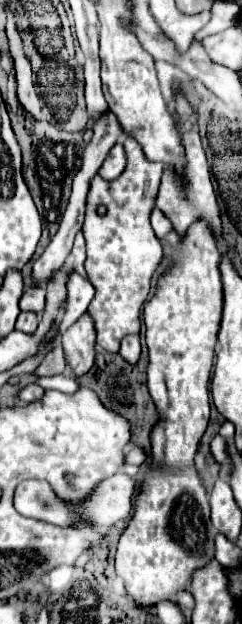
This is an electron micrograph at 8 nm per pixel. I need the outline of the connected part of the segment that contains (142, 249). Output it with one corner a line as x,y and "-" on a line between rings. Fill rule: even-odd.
126,136
124,138
124,150
128,156
128,164
124,168
124,172
116,178
116,180
104,180
102,176
94,176
90,180
90,188
88,188
88,196
86,196
86,220
82,226
84,238
86,238
86,274
88,280
94,284
96,288
96,296
92,298
88,312
96,324
96,342
98,346
102,346
106,352
118,352
120,348
120,340
128,334
138,334
140,332
140,316
142,316
142,306
148,300
150,294
150,282
154,272
158,270
162,258
164,258
164,250
160,240
156,238
152,226
150,226
150,212
154,208
154,196
158,196
158,180
162,178
162,168
164,164
156,164
150,162
144,156
142,146
132,138
-
104,204
108,208
106,216
98,216
96,208

